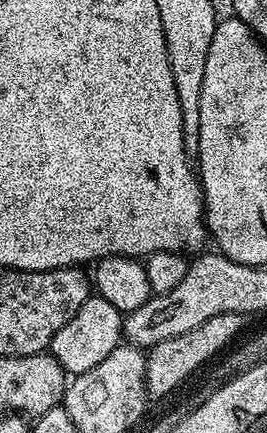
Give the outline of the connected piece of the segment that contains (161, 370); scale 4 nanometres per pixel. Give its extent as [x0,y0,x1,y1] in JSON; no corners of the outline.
[145,313,242,398]

